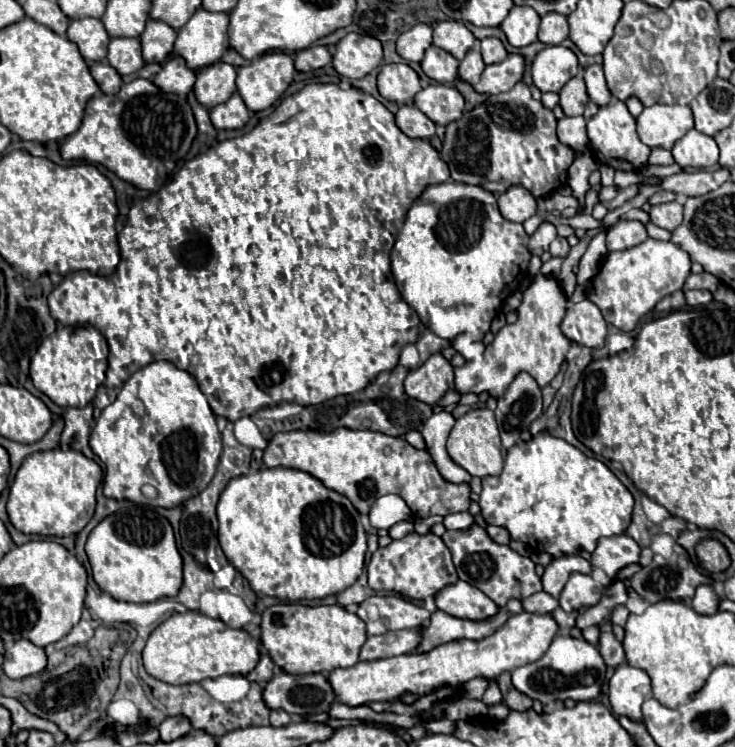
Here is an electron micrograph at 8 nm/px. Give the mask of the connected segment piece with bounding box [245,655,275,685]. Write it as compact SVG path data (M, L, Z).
M261 655L259 663L255 665L255 669L253 669L251 673L247 673L245 677L247 677L249 681L255 681L255 683L259 683L259 685L265 685L265 683L273 677L273 667L275 667L275 663L271 661L271 657L269 657L269 655Z

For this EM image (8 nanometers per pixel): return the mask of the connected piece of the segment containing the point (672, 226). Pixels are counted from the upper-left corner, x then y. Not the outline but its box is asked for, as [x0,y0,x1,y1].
[649,201,683,231]

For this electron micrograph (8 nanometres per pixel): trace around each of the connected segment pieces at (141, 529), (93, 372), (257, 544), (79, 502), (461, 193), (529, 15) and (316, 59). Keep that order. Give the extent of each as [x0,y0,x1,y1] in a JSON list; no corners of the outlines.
[[85,505,183,603],[29,325,109,407],[217,469,367,601],[7,449,103,535],[391,181,531,341],[499,7,541,47],[295,45,331,73]]

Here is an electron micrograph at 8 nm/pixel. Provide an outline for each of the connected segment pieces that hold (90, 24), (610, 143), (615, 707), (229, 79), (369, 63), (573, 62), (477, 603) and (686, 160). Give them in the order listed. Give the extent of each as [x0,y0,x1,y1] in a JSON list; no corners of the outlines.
[[67,19,109,61],[587,99,651,171],[609,663,651,723],[193,61,237,109],[333,33,383,79],[531,45,579,93],[435,581,499,621],[671,129,719,167]]

